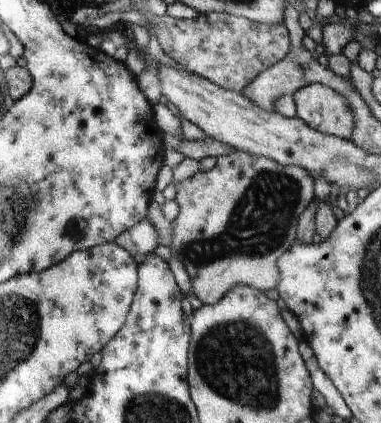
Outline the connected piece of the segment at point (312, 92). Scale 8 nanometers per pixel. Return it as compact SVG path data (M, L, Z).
M312 83L294 91L297 117L312 130L351 140L354 114L350 102L330 86Z

